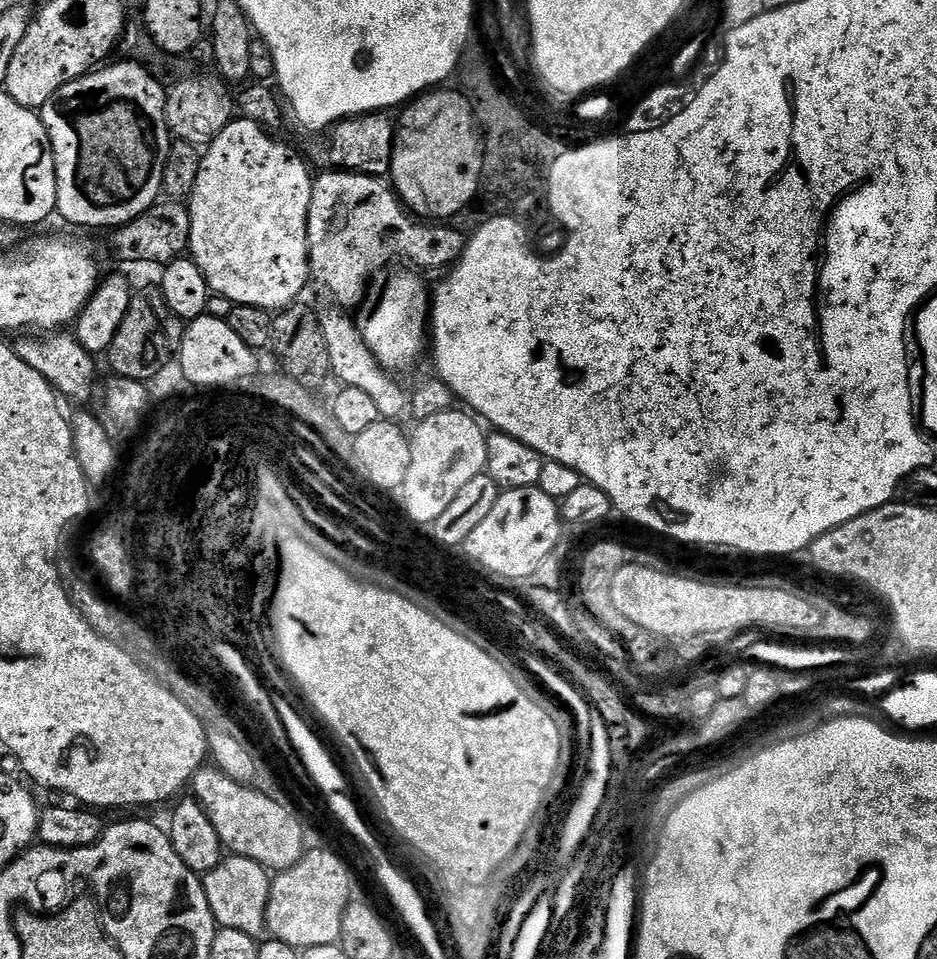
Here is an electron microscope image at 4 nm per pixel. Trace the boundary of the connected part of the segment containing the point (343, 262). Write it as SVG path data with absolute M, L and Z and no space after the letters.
M324 170L319 175L312 182L308 211L308 270L314 284L332 299L329 301L333 305L356 310L368 292L372 275L395 260L409 260L420 268L448 270L464 252L466 236L456 229L459 227L445 226L439 222L431 224L413 218L401 204L400 197L383 179L339 170Z

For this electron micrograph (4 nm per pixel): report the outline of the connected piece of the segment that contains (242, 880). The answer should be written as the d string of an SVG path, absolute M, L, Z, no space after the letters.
M225 855L220 861L220 865L214 870L203 873L202 883L206 902L210 902L210 910L214 914L217 925L220 928L229 928L230 930L242 930L242 934L260 938L266 932L266 906L270 898L270 886L272 885L272 876L269 869L264 868L258 862L254 862L245 856Z

